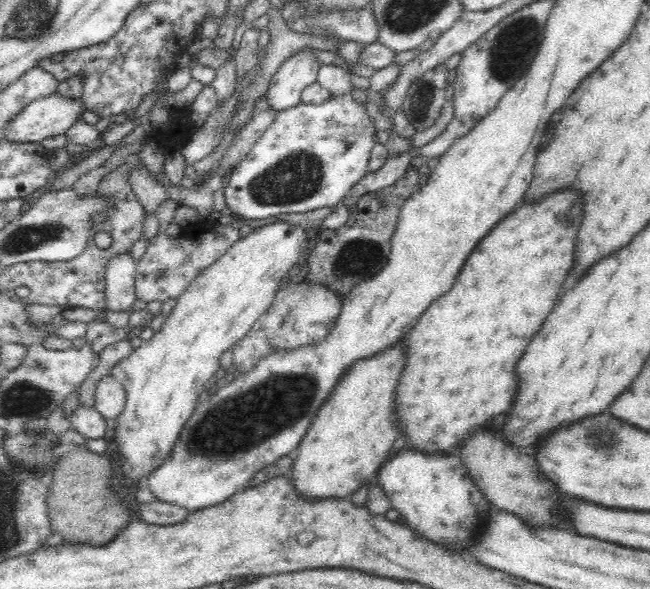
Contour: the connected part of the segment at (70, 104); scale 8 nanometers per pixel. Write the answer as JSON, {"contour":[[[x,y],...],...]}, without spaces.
{"contour":[[[56,90],[44,98],[37,98],[28,104],[12,122],[8,122],[4,126],[2,138],[14,142],[42,142],[44,138],[65,134],[68,129],[72,128],[72,125],[81,120],[84,111],[85,106],[81,96],[70,98]]]}

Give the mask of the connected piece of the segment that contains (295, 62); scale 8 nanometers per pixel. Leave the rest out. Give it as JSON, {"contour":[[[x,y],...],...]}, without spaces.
{"contour":[[[312,47],[300,49],[291,54],[271,76],[267,97],[270,107],[280,112],[301,101],[301,90],[317,80],[322,62]]]}

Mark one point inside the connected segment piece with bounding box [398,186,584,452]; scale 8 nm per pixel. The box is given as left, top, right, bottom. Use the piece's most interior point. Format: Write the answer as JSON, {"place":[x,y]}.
{"place":[462,355]}

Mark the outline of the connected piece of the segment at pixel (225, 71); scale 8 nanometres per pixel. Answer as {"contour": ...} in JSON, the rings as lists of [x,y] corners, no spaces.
{"contour":[[[252,21],[246,22],[240,29],[236,30],[230,50],[227,52],[228,60],[221,68],[216,69],[216,75],[210,83],[210,86],[212,86],[216,92],[218,101],[222,101],[234,90],[234,85],[237,79],[237,63],[235,62],[235,54],[239,50],[244,33],[252,27],[251,22]]]}

